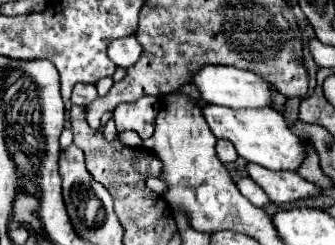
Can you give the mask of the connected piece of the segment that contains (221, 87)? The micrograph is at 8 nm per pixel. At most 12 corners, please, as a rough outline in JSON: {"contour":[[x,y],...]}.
{"contour":[[233,66],[195,72],[205,102],[271,106],[273,84]]}

